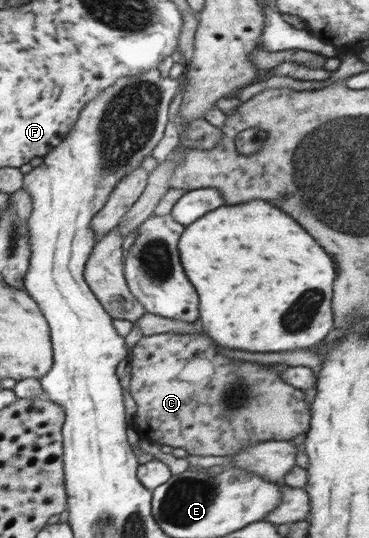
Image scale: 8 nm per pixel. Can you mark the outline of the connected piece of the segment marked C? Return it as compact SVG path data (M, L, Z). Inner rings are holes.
M198 330L197 334L174 334L174 332L162 333L159 335L142 335L130 350L130 385L129 394L132 396L136 411L133 417L134 426L136 426L137 434L141 439L169 445L173 448L182 448L187 454L192 456L230 456L238 453L240 449L248 447L256 442L274 440L288 441L291 438L302 436L309 430L309 403L305 398L305 394L298 387L285 383L280 378L280 372L272 372L268 364L260 366L254 362L246 362L246 364L232 364L230 358L210 358L210 340L202 330Z

